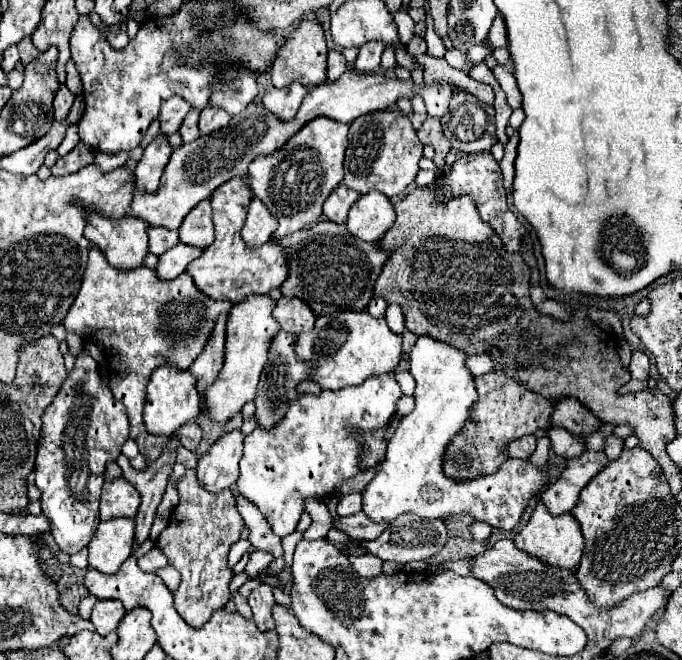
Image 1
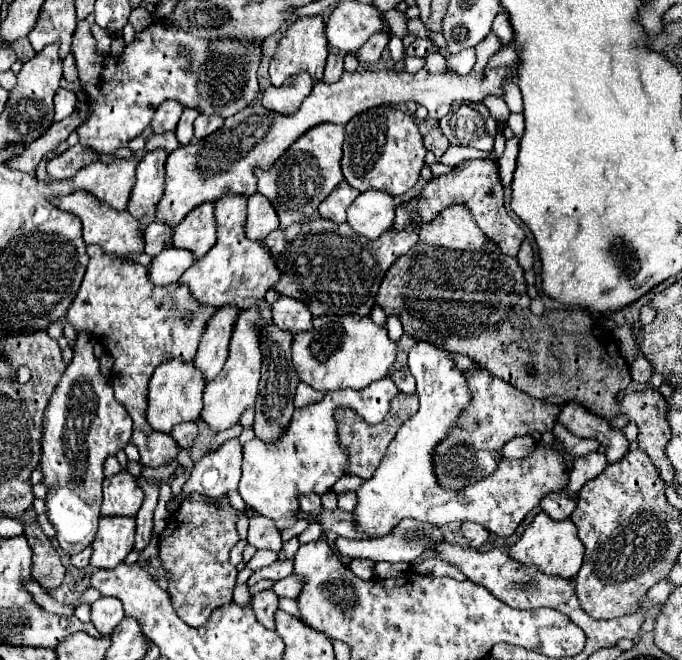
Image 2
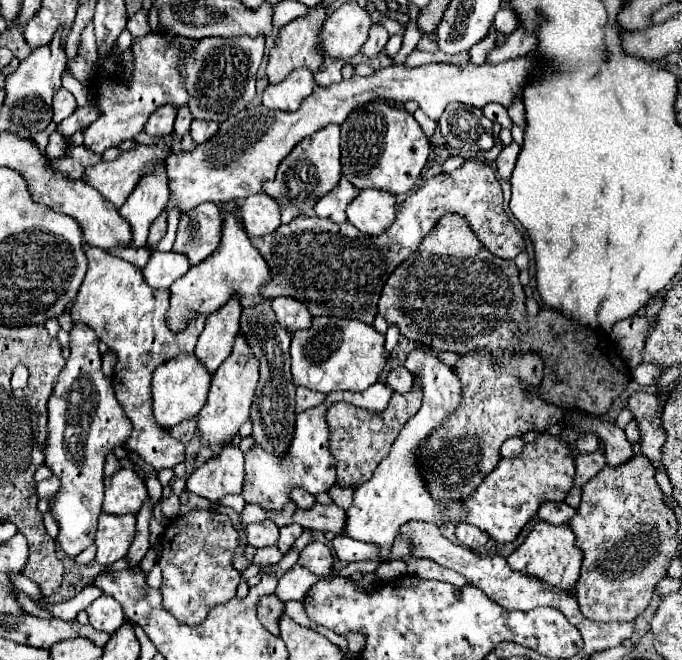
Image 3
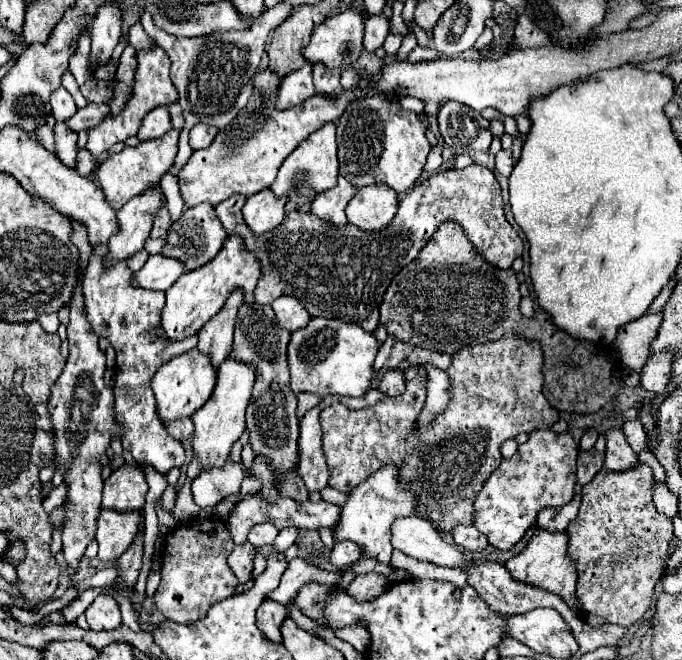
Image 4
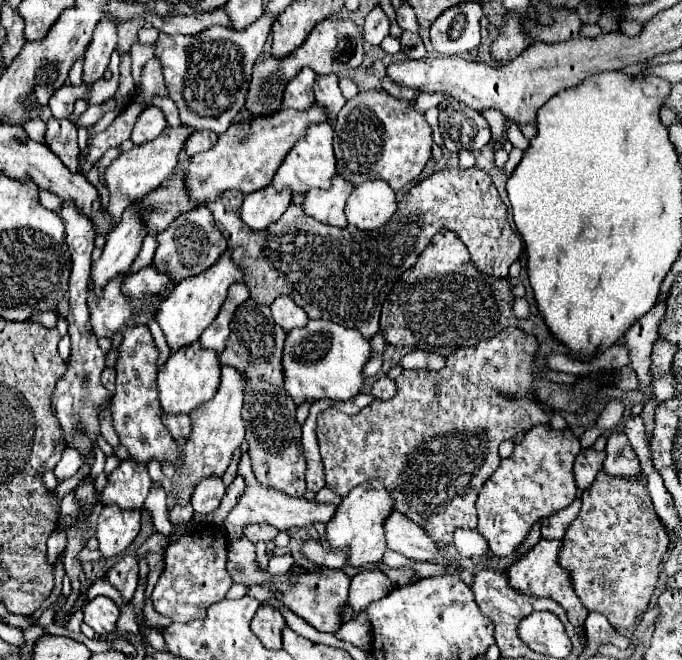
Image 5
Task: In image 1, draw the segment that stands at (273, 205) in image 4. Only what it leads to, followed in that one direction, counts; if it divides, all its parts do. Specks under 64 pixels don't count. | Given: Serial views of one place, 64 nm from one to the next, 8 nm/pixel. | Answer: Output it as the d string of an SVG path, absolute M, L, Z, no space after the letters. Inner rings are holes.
M252 198L246 224L242 228L242 240L246 242L246 246L256 248L260 244L266 244L276 228L278 228L276 218L266 210L266 206L258 198Z

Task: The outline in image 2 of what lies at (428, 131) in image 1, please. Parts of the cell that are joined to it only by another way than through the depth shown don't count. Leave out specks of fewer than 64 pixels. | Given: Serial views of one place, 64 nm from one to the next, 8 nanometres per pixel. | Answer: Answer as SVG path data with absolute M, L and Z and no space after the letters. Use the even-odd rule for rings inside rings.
M432 126L432 130L424 136L424 144L428 150L432 150L436 154L436 160L440 160L444 156L444 152L450 148L450 142L446 140L446 136L442 134L442 130L438 126Z

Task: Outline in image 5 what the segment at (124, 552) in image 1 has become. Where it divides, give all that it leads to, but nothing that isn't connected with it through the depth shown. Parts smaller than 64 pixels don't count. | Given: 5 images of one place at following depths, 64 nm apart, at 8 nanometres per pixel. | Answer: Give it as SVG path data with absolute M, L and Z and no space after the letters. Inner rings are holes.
M116 504L104 506L98 516L96 538L102 558L122 554L140 532L140 510L120 510Z

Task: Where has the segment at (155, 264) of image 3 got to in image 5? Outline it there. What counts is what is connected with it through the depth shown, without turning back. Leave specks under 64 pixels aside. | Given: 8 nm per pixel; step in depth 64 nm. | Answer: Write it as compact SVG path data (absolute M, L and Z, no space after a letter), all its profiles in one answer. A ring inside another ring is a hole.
M148 264L142 270L124 278L124 290L122 292L126 292L126 296L158 294L164 288L168 288L170 284L172 284L172 276L168 272L162 272L154 264Z

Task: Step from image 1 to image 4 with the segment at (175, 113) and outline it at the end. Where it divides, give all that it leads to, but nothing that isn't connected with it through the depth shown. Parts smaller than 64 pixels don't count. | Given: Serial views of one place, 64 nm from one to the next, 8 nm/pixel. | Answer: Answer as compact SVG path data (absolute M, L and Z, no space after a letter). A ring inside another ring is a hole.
M158 106L152 112L148 112L146 118L142 120L142 126L138 130L138 138L142 138L142 140L160 138L170 128L172 128L172 124L168 120L168 108L166 106Z

